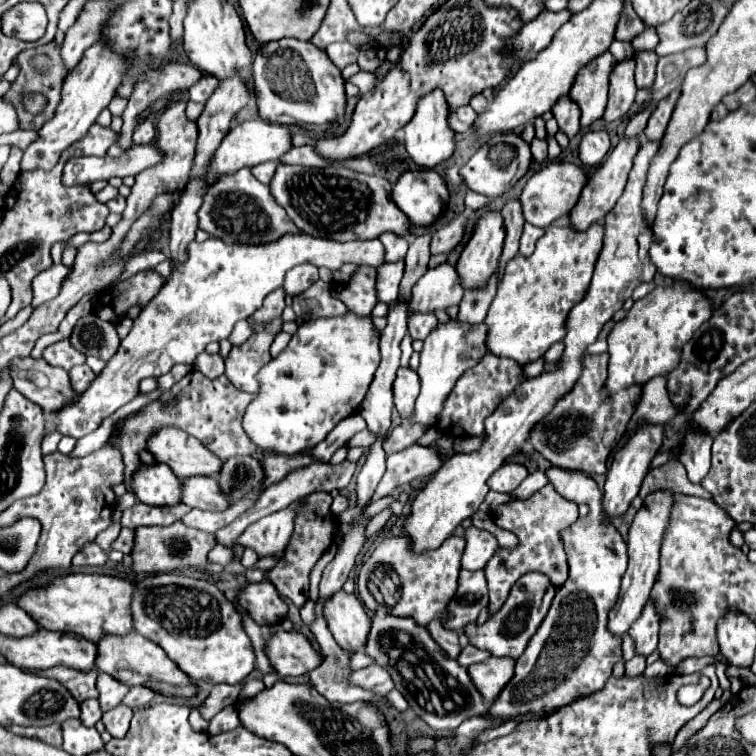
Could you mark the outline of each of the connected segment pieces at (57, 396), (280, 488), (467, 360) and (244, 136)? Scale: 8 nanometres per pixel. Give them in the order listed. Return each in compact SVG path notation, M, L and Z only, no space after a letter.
M16 357L12 359L10 375L14 389L32 403L40 405L44 413L54 413L76 397L70 387L68 373L44 363L44 359Z
M348 459L342 461L342 463L338 463L338 465L312 463L312 465L294 469L294 471L290 471L284 479L280 479L278 483L272 483L272 485L258 497L258 501L256 501L254 507L250 507L248 511L244 511L244 513L242 513L240 517L236 517L230 525L218 529L218 531L214 533L214 537L216 537L216 541L220 541L220 543L224 543L224 545L234 545L234 539L236 539L250 523L254 523L256 519L260 519L260 517L264 517L264 515L270 515L270 513L276 513L276 511L282 511L284 507L290 507L292 503L302 501L302 499L308 497L310 493L316 493L316 491L328 491L328 493L330 493L332 489L344 489L344 487L350 483L354 471L356 471L356 463L352 463L352 461L348 461Z
M450 321L450 323L440 325L438 329L434 329L424 339L424 347L422 347L422 353L420 353L420 367L418 367L418 377L420 377L422 389L420 389L420 395L416 399L414 413L408 419L402 419L402 423L396 429L392 429L388 439L384 439L386 455L392 455L392 453L402 451L404 447L416 443L424 435L424 431L438 421L444 399L450 395L458 377L464 371L472 369L488 353L486 333L488 333L488 327L484 323L464 325L464 323Z
M254 119L254 121L244 121L236 125L222 139L220 147L214 151L208 163L208 171L204 175L204 191L208 191L208 187L212 187L216 179L220 179L220 175L234 175L240 167L252 167L264 161L278 161L280 155L288 153L288 149L292 147L290 139L292 139L292 133L288 131L286 125L280 125L280 123L268 123L262 119Z

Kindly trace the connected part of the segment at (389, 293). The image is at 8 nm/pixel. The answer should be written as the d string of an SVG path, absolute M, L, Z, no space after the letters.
M404 261L384 263L378 267L378 283L376 283L377 299L389 305L391 298L397 294L400 279L404 273Z

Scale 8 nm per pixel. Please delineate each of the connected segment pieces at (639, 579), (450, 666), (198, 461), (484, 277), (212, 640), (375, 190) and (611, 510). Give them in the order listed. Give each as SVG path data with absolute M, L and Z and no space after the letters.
M654 491L644 499L642 509L636 513L634 523L628 533L628 571L622 577L622 589L616 605L608 613L608 631L616 637L622 637L628 633L632 623L640 617L640 611L644 611L644 603L650 599L650 589L658 575L658 557L660 557L660 541L662 531L668 525L668 515L672 507L672 493L670 491Z
M394 615L374 617L364 651L390 673L396 689L410 703L410 709L422 717L436 733L454 731L462 721L486 715L488 705L480 691L476 691L466 667L460 667L456 659L450 659L428 635L428 631L418 627L412 619L398 619Z
M160 427L152 431L146 451L150 451L158 463L166 463L180 479L192 475L218 475L222 467L222 461L198 439L176 427Z
M488 211L478 219L474 233L456 265L464 289L484 287L484 283L488 283L488 275L496 273L504 235L506 233L500 213Z
M160 573L160 575L146 575L138 581L134 581L134 595L132 595L132 621L134 629L144 635L146 639L152 639L156 645L160 645L166 655L178 663L178 667L194 681L204 679L206 683L228 683L236 685L246 679L248 673L254 669L254 651L248 635L242 627L242 617L236 613L232 601L224 597L224 593L208 581L192 579L180 573Z
M278 165L270 183L270 193L284 207L294 225L312 237L334 241L376 239L384 231L404 235L410 227L408 217L396 207L390 181L382 175L366 175L344 165L336 167L292 167Z
M642 425L640 431L636 431L624 447L620 447L614 455L614 461L612 461L612 467L606 475L606 483L604 483L604 495L602 495L602 511L604 511L604 521L610 521L614 517L620 517L626 513L626 509L630 507L632 499L638 495L640 491L640 485L642 485L642 479L644 475L648 473L648 465L652 461L652 457L656 455L658 447L662 443L662 427L656 427L656 425Z

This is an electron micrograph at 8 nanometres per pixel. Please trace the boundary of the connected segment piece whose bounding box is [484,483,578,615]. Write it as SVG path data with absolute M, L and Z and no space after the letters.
M550 483L532 493L526 501L510 501L496 507L494 523L498 527L512 531L518 537L518 545L516 549L498 547L496 555L488 561L488 567L484 569L490 589L490 605L488 605L490 615L494 615L504 605L504 599L508 599L512 583L516 583L516 579L520 579L520 575L526 575L528 571L540 571L542 575L548 575L554 587L560 587L566 581L568 563L560 533L566 527L570 527L576 519L578 519L578 505L574 501L564 499Z

